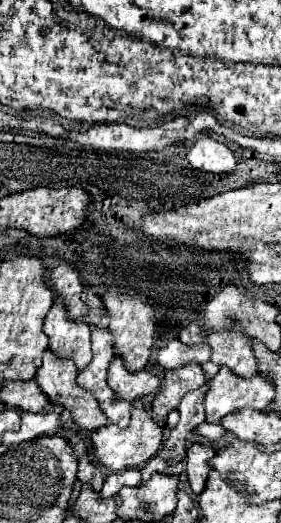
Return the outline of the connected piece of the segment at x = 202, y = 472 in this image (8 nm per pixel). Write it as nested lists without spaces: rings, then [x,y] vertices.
[[[192,444],[188,448],[188,458],[186,458],[186,474],[188,482],[194,494],[200,494],[204,490],[204,482],[208,478],[210,466],[208,460],[214,456],[214,450],[204,444]]]

